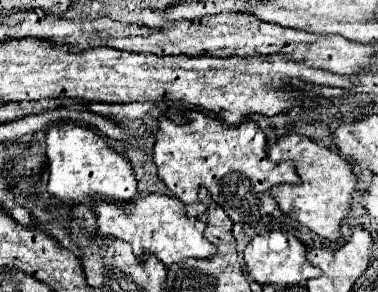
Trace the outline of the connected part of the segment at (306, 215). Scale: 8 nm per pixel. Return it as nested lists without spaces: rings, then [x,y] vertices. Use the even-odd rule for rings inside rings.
[[[287,134],[279,138],[267,152],[267,156],[273,162],[279,160],[293,160],[297,174],[301,176],[301,184],[281,184],[279,186],[279,208],[291,216],[293,220],[301,222],[321,238],[327,238],[331,242],[339,240],[339,226],[345,216],[351,212],[351,200],[357,192],[357,176],[351,172],[351,164],[339,156],[337,152],[331,152],[329,148],[309,140],[307,136],[299,134]]]

